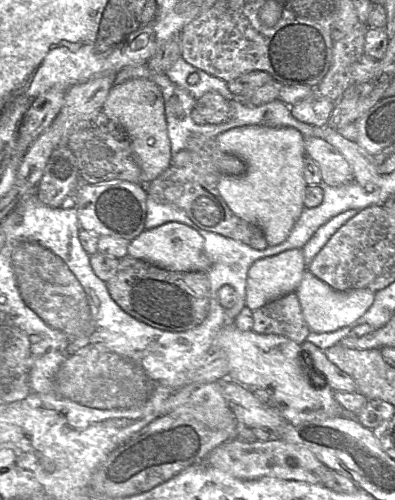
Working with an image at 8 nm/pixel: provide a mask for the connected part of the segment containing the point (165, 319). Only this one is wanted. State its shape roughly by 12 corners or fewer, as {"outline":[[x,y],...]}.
{"outline":[[125,255],[105,283],[126,313],[164,331],[209,313],[206,271]]}

